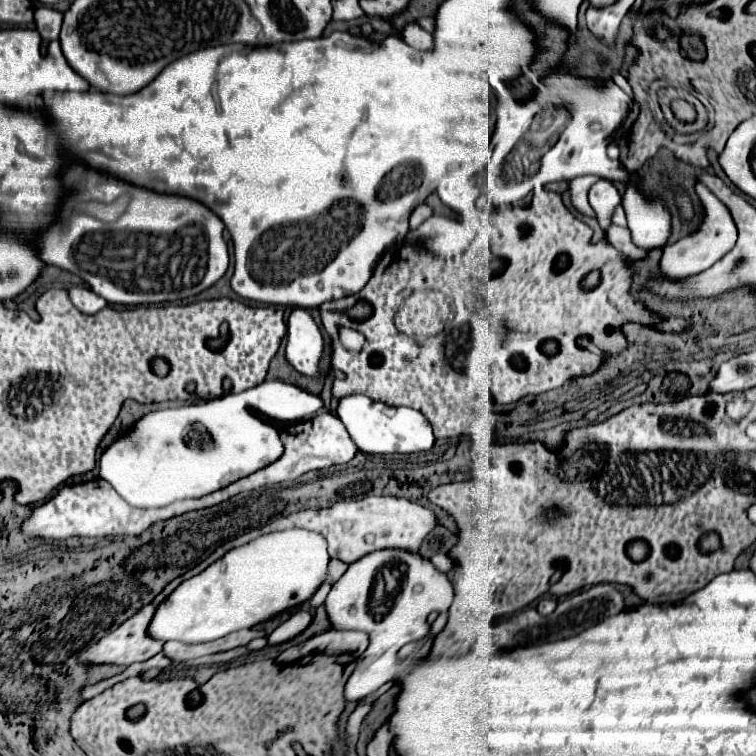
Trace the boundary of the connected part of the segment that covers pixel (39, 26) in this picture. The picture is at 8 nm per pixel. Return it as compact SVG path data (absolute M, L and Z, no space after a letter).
M40 5L34 11L34 23L36 23L36 31L40 33L40 37L44 37L48 41L58 39L60 25L62 25L62 13L56 9L50 9L46 5Z

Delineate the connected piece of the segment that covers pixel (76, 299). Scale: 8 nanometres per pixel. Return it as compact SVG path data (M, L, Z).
M72 287L70 299L82 313L98 313L108 305L100 295L96 295L92 289L86 287Z

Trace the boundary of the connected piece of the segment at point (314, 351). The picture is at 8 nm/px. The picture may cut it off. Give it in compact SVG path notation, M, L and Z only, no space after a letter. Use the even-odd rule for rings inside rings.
M294 309L288 319L286 359L302 375L319 377L320 363L326 351L326 341L320 325L304 309Z

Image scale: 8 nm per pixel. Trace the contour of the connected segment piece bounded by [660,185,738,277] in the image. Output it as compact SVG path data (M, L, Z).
M696 185L696 193L698 193L702 207L704 207L704 219L702 219L698 231L694 231L688 237L682 237L680 241L664 247L662 259L660 259L660 269L668 277L690 277L690 275L702 273L708 267L712 267L718 259L722 259L736 245L738 231L736 231L736 225L734 225L734 219L732 219L728 207L724 203L720 203L706 187Z

